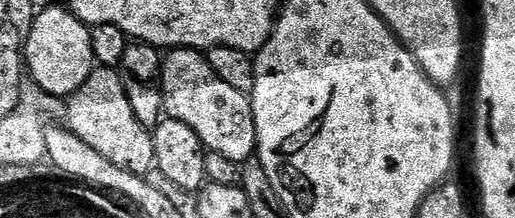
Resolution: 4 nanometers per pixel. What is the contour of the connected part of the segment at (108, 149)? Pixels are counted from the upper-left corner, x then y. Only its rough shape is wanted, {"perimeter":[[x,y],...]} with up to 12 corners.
{"perimeter":[[115,69],[93,70],[67,99],[66,126],[144,176],[152,134]]}

